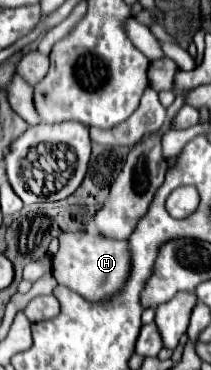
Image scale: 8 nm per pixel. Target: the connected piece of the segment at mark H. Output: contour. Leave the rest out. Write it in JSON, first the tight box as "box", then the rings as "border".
{"box":[53,232,129,302],"border":[[[63,232],[59,236],[59,252],[53,256],[53,276],[61,286],[81,294],[89,302],[101,302],[101,298],[113,298],[125,278],[129,278],[129,242],[101,238],[95,232]]]}

